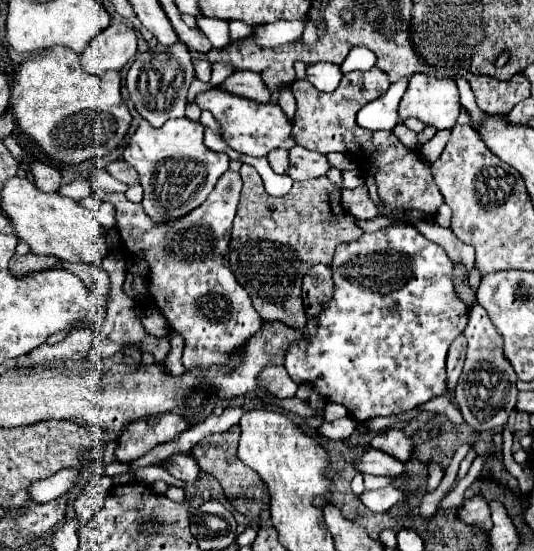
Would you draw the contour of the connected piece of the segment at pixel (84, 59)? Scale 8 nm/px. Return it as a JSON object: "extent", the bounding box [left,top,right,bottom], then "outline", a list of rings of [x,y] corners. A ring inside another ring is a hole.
{"extent":[79,24,137,74],"outline":[[[109,24],[95,40],[89,42],[85,52],[79,54],[81,66],[89,74],[103,74],[121,70],[137,52],[137,34],[127,24]]]}

